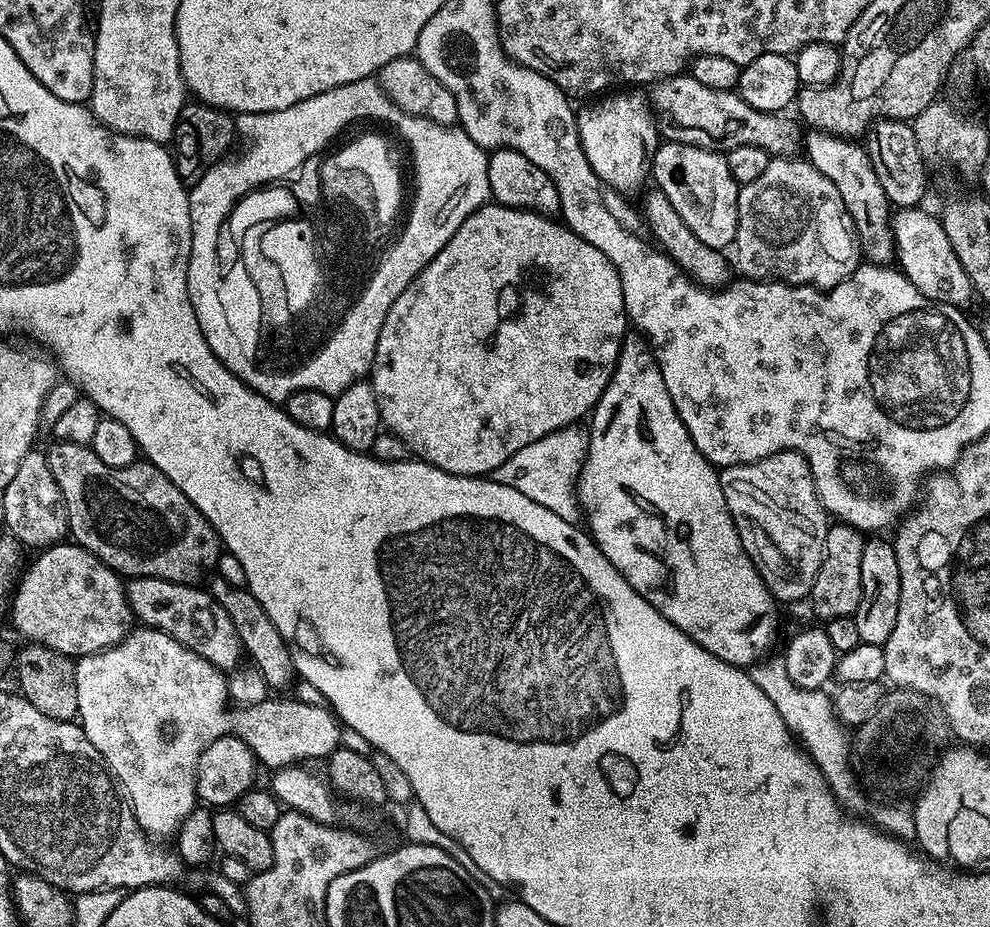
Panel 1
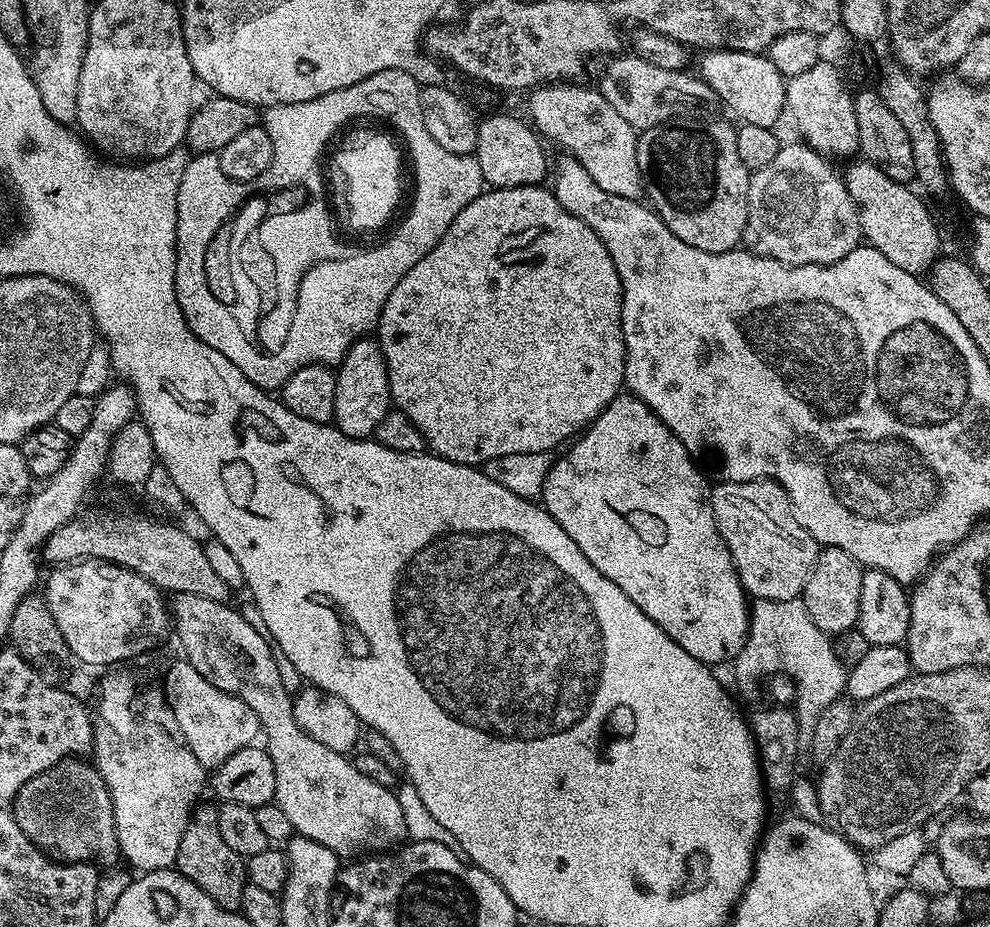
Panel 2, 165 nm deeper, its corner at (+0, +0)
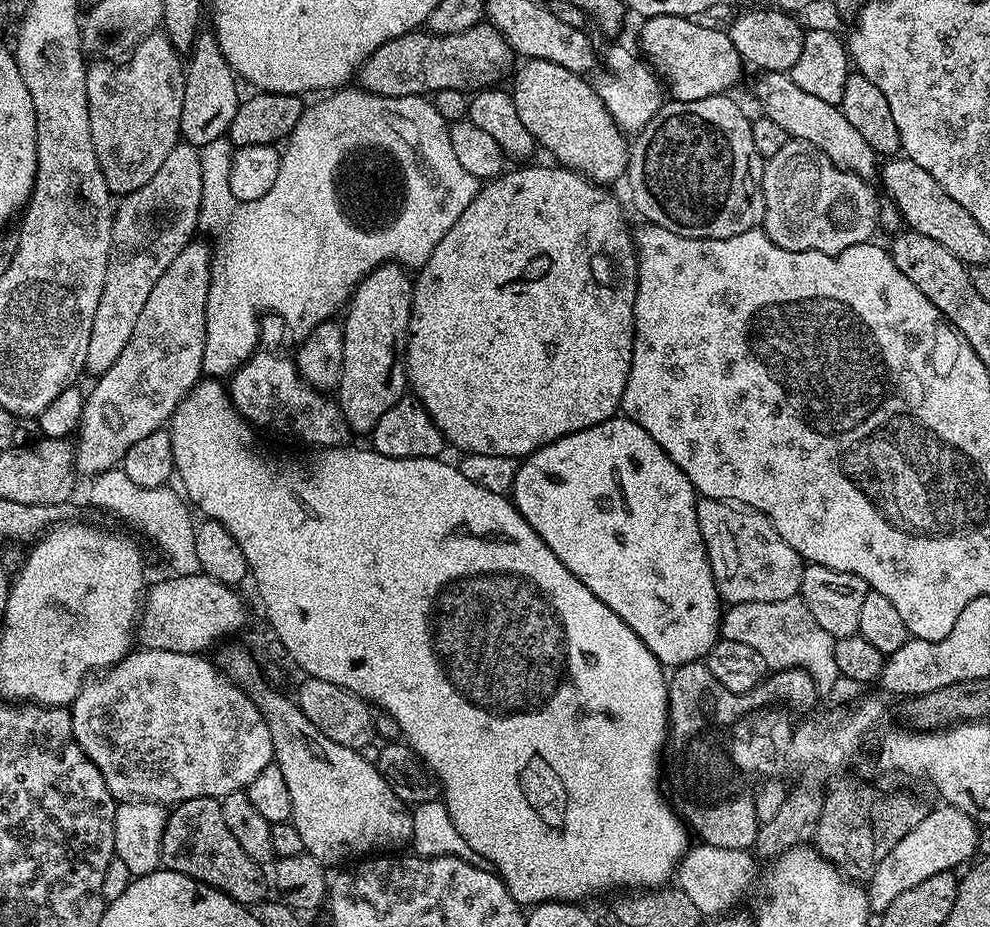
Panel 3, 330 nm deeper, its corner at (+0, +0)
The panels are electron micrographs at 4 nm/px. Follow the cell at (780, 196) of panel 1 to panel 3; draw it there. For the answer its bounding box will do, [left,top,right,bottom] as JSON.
[762,138,878,256]

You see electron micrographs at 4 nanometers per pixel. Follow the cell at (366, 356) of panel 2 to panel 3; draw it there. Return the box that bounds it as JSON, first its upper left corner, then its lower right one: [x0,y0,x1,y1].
[338,262,413,434]

